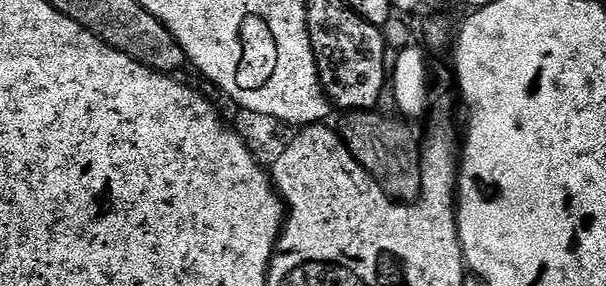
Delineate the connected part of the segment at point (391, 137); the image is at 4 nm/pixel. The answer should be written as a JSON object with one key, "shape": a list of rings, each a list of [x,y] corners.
{"shape":[[[353,110],[345,113],[338,125],[338,133],[346,148],[362,164],[362,168],[382,188],[393,202],[411,204],[420,197],[422,172],[420,171],[420,146],[412,135],[407,121],[396,118],[379,118],[379,113]]]}

